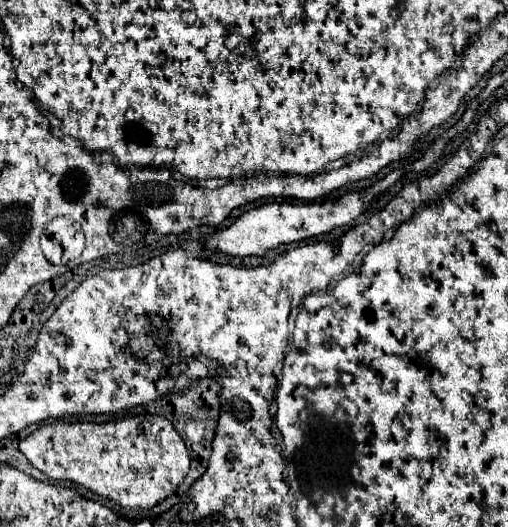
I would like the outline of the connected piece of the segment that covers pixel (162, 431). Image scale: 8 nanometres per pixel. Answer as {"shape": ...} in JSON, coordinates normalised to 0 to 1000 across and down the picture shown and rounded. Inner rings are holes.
{"shape":[[[270,787],[270,791],[238,791],[219,803],[93,803],[73,818],[41,833],[37,856],[53,867],[57,882],[85,894],[100,909],[112,913],[144,913],[187,939],[230,954],[246,966],[293,970],[313,958],[321,947],[341,939],[352,917],[364,909],[372,894],[372,860],[364,852],[360,833],[344,818],[344,810],[309,787]]]}

